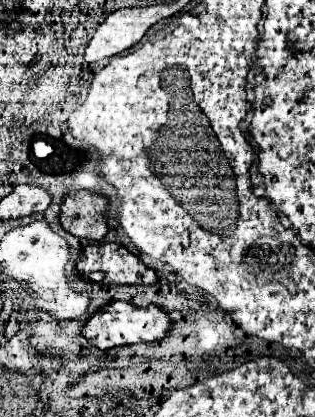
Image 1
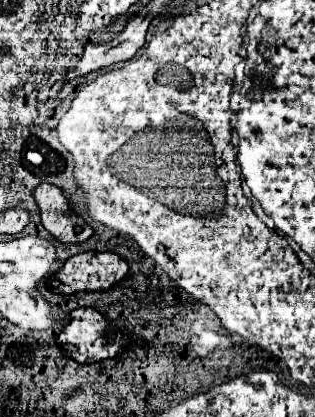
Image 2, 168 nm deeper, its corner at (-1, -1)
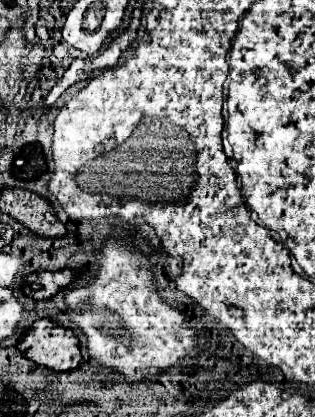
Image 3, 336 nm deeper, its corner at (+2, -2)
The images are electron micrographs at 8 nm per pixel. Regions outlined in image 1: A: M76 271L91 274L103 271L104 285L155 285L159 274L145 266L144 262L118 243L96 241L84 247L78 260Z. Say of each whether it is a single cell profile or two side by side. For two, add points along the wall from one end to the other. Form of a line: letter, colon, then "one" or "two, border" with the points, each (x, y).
A: one

